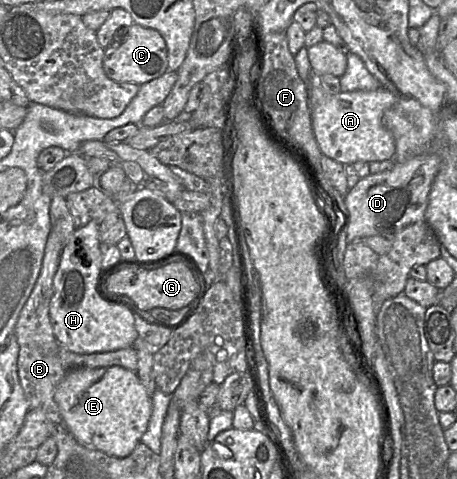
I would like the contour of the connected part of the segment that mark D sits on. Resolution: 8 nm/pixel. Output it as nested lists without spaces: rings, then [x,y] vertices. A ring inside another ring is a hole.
[[[423,154],[404,163],[395,163],[390,170],[370,173],[361,178],[344,195],[349,213],[347,244],[384,232],[397,232],[407,225],[424,220],[430,189],[439,167],[440,158],[437,154]]]

